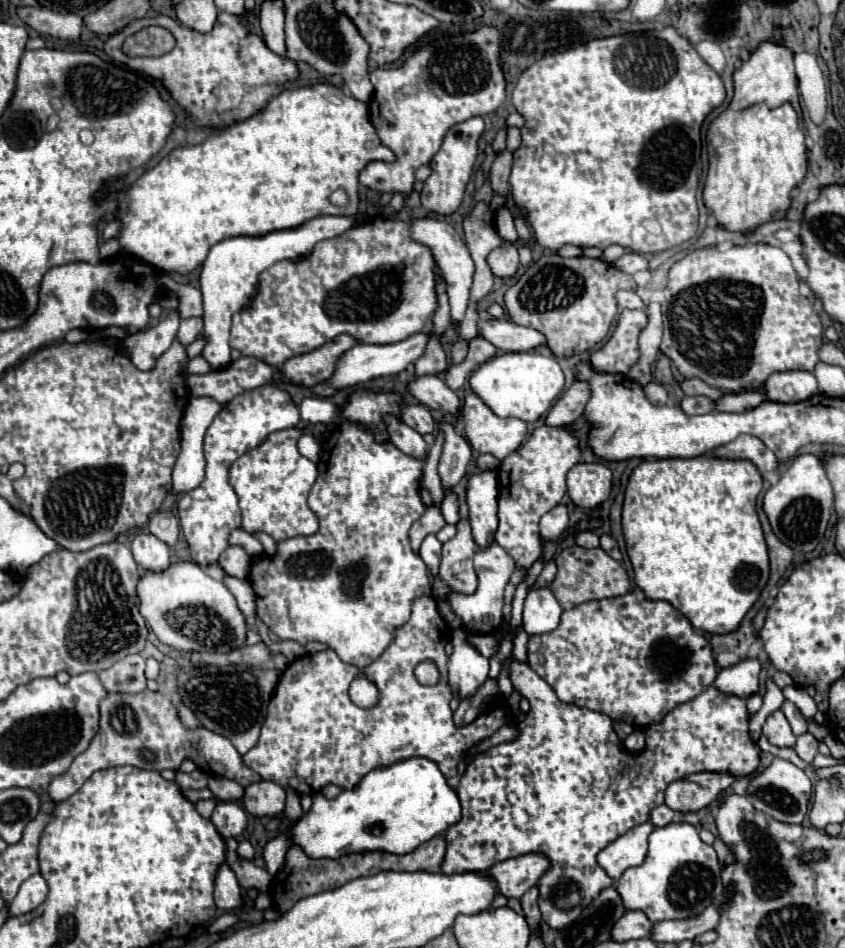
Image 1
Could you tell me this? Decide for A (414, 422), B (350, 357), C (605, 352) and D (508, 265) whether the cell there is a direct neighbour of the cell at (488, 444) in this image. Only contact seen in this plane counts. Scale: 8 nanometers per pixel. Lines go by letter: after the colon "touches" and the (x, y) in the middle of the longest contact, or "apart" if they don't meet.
A: apart
B: apart
C: apart
D: apart

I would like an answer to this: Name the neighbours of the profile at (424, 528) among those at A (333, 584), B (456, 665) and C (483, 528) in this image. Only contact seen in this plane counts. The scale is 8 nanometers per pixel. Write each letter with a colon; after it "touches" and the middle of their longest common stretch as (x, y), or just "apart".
A: touches (409, 530)
B: apart
C: apart

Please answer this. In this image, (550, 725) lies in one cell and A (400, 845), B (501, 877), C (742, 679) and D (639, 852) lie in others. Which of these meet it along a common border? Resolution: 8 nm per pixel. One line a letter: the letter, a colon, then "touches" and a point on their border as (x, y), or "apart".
A: touches (460, 811)
B: touches (522, 855)
C: touches (727, 693)
D: touches (609, 843)

